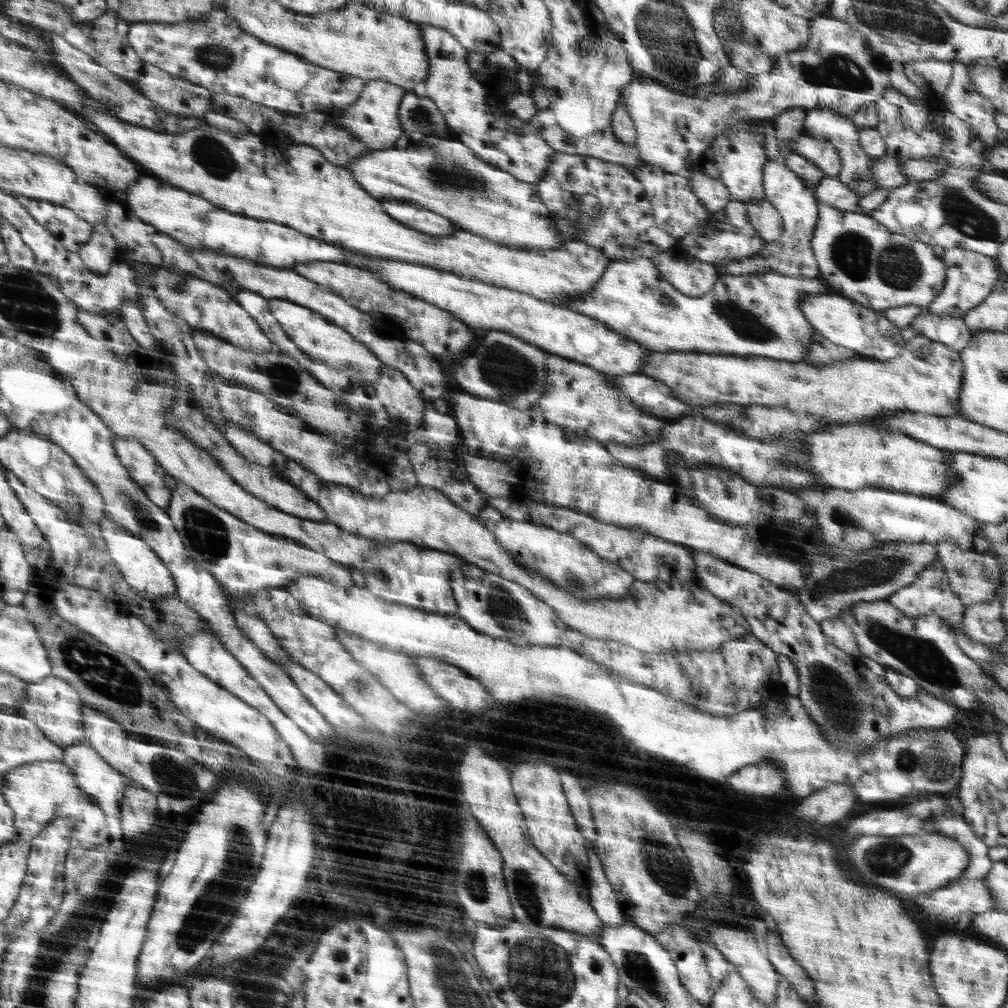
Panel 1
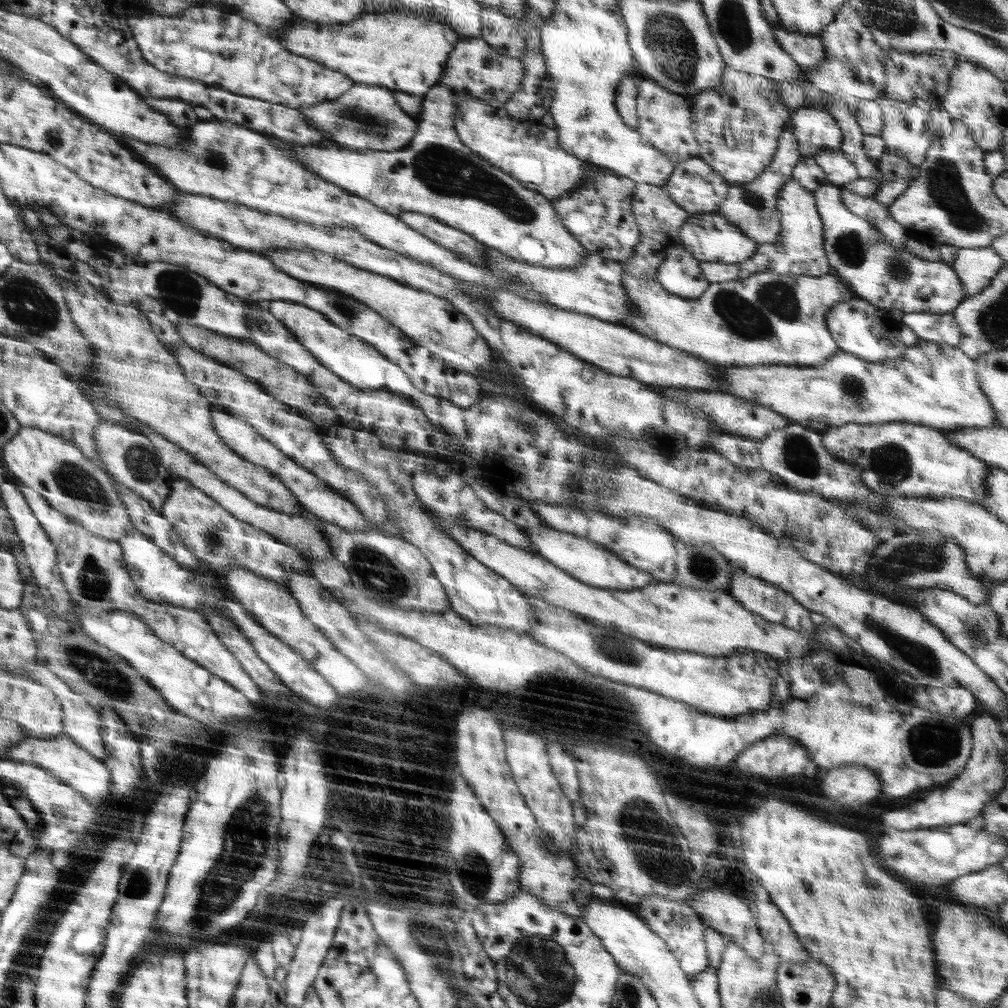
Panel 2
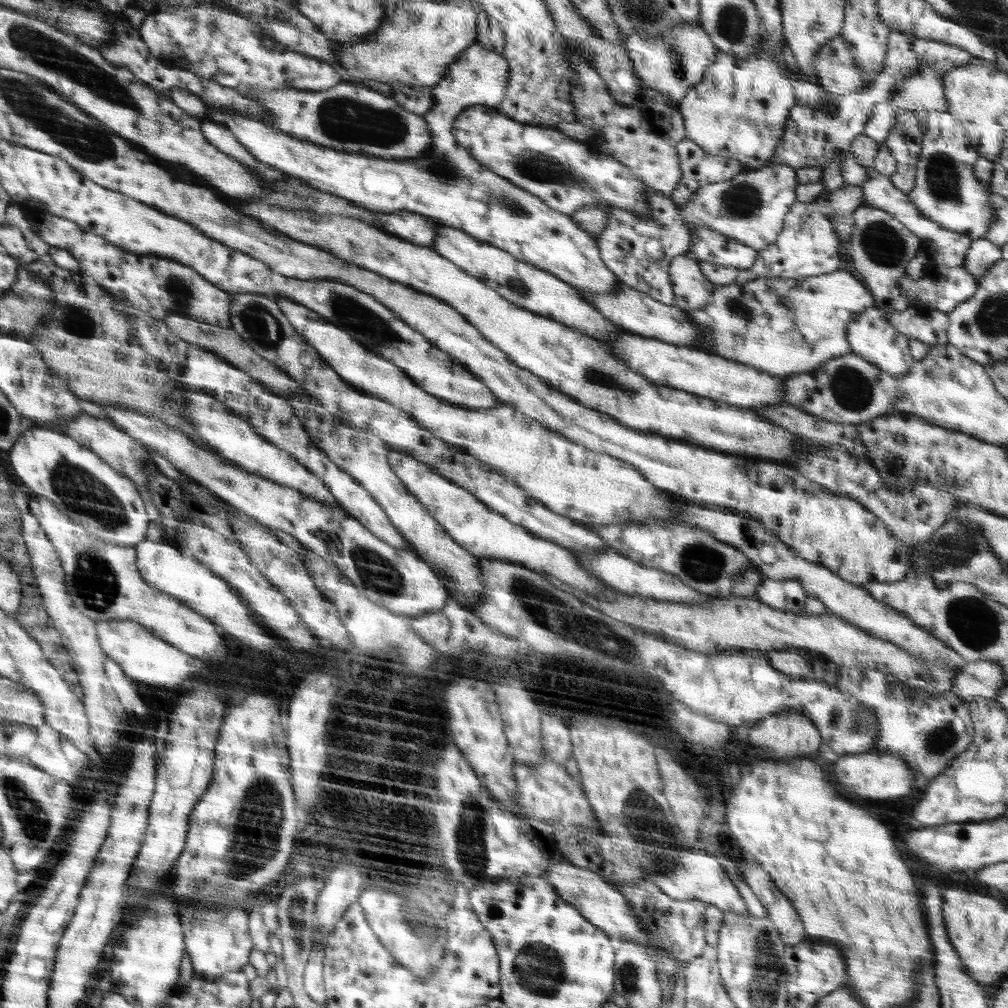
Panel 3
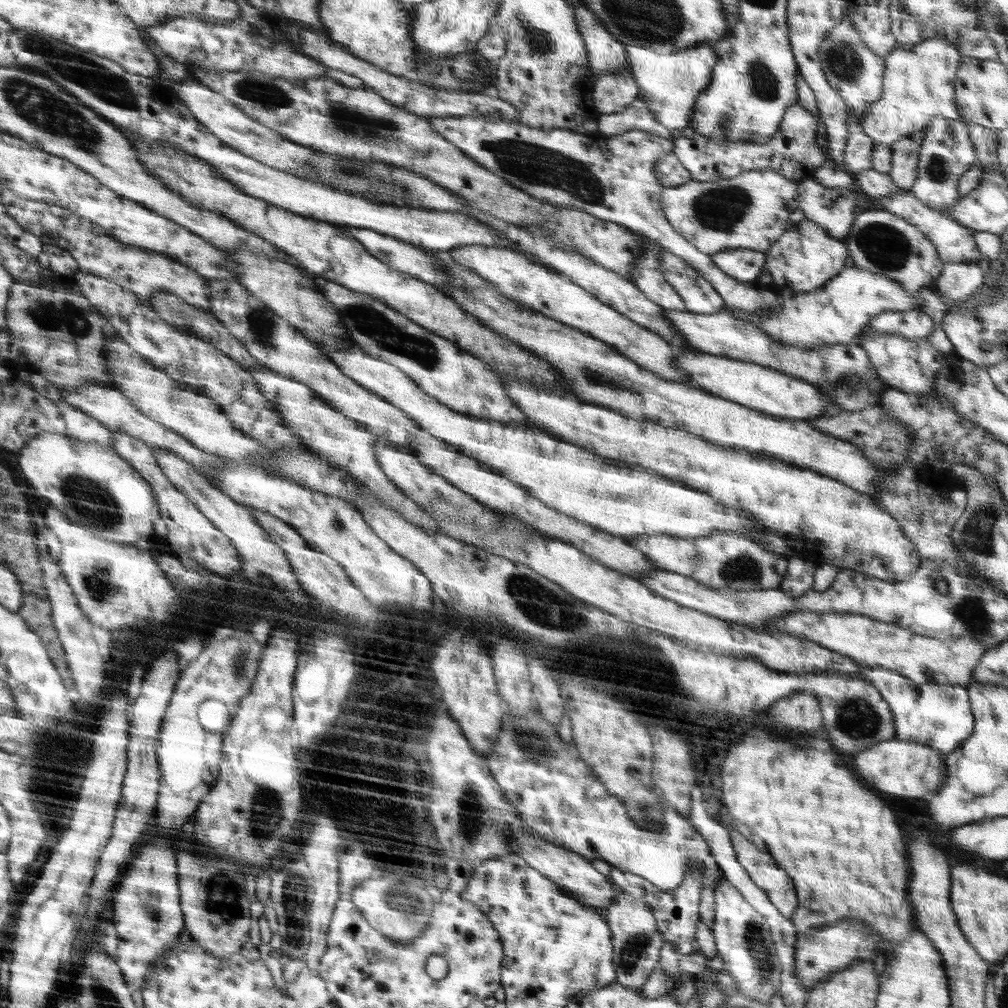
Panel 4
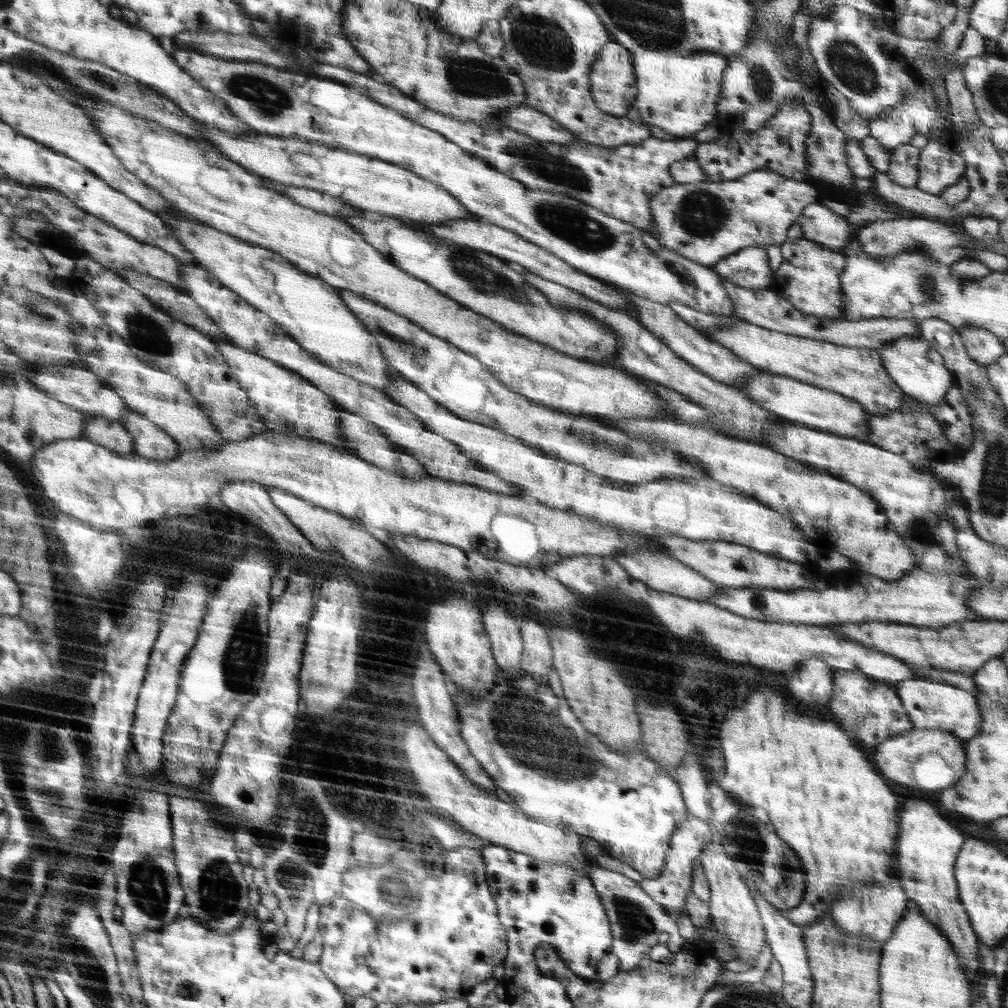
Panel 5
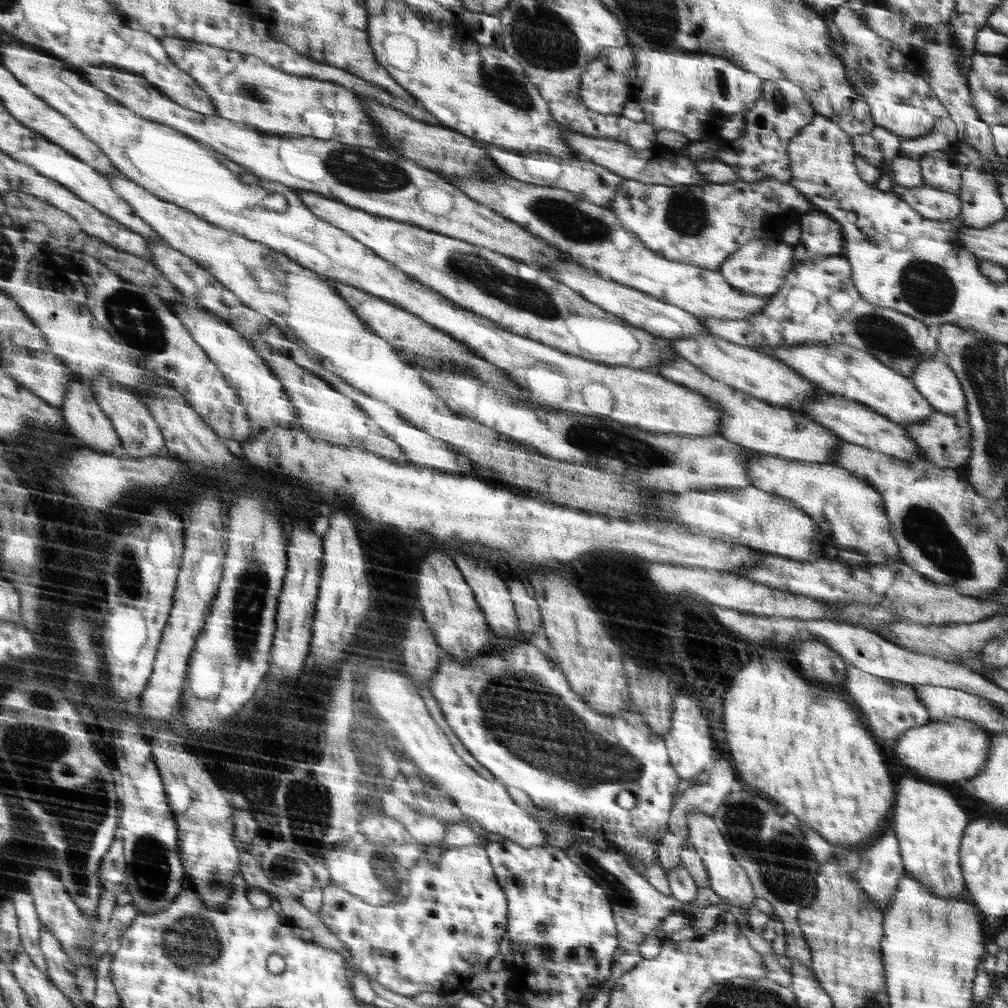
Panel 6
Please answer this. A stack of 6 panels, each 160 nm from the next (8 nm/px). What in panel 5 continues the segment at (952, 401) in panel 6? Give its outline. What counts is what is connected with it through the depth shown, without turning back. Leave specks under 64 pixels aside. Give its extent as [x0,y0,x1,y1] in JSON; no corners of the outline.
[880,337,954,406]

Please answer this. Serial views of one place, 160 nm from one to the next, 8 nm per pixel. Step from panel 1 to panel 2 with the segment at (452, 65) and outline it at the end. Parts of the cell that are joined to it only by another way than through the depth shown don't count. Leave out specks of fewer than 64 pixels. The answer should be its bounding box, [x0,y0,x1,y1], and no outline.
[454,95,596,202]

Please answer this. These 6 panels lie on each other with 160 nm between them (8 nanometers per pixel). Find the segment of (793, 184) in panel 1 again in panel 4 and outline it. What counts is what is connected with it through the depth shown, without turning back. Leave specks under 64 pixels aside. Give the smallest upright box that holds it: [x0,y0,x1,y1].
[758,219,848,292]

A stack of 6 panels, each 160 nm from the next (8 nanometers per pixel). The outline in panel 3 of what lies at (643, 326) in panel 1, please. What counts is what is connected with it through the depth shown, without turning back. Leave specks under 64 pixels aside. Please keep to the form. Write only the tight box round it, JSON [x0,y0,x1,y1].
[687,268,875,378]

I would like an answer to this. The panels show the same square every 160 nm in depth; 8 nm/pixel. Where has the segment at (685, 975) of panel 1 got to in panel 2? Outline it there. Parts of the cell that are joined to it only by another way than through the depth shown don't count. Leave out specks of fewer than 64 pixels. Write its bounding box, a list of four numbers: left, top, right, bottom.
[636,895,709,979]

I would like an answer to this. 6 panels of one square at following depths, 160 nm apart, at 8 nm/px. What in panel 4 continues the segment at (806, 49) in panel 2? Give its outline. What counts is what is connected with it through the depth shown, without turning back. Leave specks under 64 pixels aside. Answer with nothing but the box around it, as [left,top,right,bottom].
[819,16,885,116]

